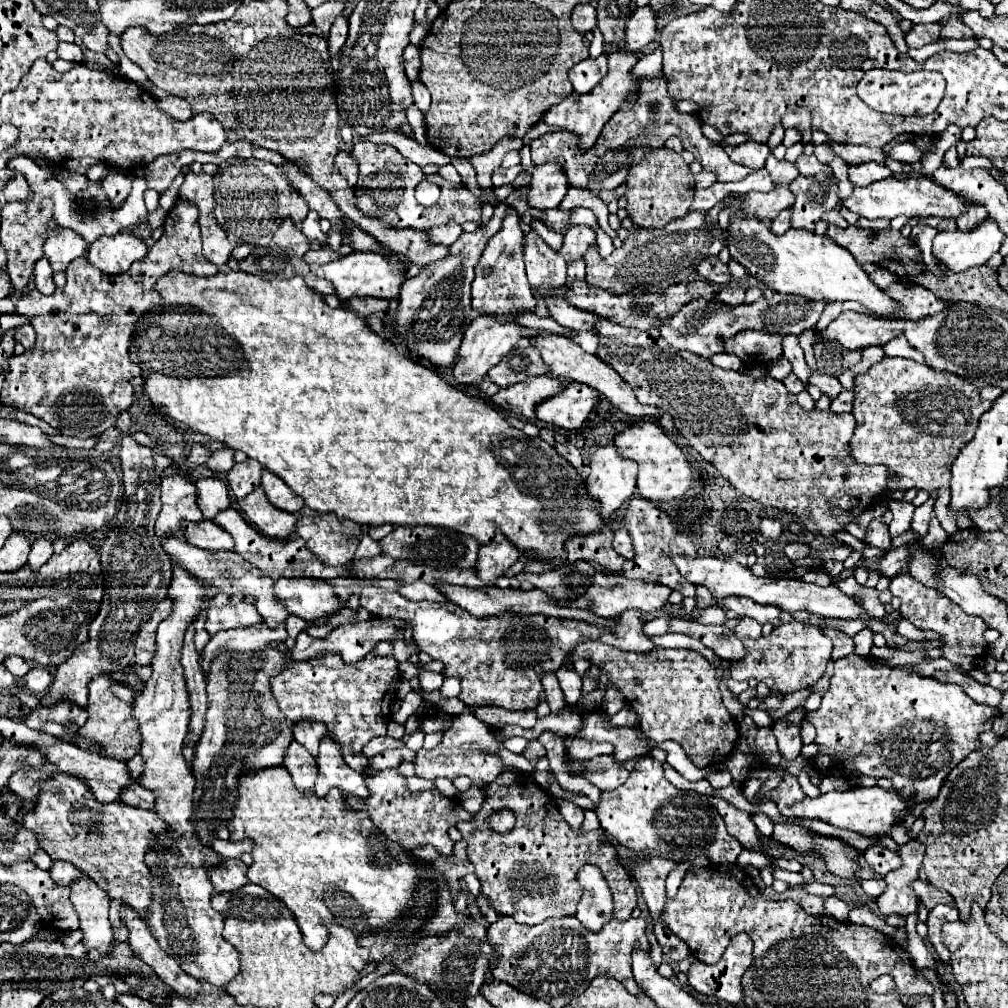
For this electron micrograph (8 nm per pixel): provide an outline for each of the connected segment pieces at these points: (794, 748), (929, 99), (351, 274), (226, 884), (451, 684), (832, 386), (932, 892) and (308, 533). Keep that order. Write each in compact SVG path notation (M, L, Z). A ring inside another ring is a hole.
M797 708L795 712L787 714L783 720L779 720L775 726L773 726L773 732L775 732L775 738L777 738L777 746L779 746L779 754L783 760L795 760L801 752L801 736L799 736L799 722L803 718L803 708ZM785 720L793 722L791 726L785 724Z
M869 70L857 84L859 98L873 110L901 116L925 116L933 114L945 94L945 78L939 72L893 72L893 70Z
M351 252L323 266L311 264L311 272L323 274L323 278L333 284L335 294L341 298L341 302L347 302L353 296L375 296L375 298L391 300L391 298L397 298L401 284L407 280L399 266L391 266L387 256L377 252Z
M237 862L237 864L219 864L215 868L209 868L207 874L209 874L209 880L211 880L213 890L217 894L235 892L235 890L239 890L241 886L245 886L249 882L247 866L243 862Z
M445 677L443 685L440 689L441 694L444 697L457 697L460 693L460 681L458 678L455 677Z
M813 370L811 372L811 378L809 378L809 384L813 384L813 386L817 386L823 394L829 394L831 398L835 398L841 390L843 390L843 386L839 384L839 380L835 378L835 376L827 376L827 374L821 374L819 370Z
M915 880L913 882L913 890L917 894L917 898L923 900L923 904L931 910L933 906L937 904L947 904L947 906L953 906L953 896L945 894L943 890L937 890L935 886L929 886L927 882L921 882L921 880Z
M333 512L299 518L297 534L307 542L309 550L329 566L351 562L363 536L359 524L349 518L339 518Z

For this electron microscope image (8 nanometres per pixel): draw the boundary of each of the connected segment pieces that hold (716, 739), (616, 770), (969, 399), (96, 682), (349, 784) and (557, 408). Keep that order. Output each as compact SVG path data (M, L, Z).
M589 640L579 644L573 656L589 658L589 662L609 678L609 684L615 686L625 696L629 708L637 712L639 726L649 738L657 742L675 740L697 768L705 768L713 764L715 756L727 756L735 750L739 740L737 722L721 702L715 668L701 654L667 648L633 654L599 640Z
M603 754L603 756L595 756L591 760L565 760L567 768L571 768L573 776L581 776L585 780L589 780L591 784L595 784L601 792L605 790L615 790L617 786L621 786L627 776L631 766L637 762L637 758L625 760L625 762L617 762L613 754Z
M885 356L879 364L871 366L867 374L861 374L855 378L855 400L853 400L853 418L855 418L855 432L853 432L853 438L849 442L849 454L851 454L851 460L853 462L859 462L859 464L885 464L893 474L899 476L897 480L897 490L909 490L909 488L923 488L923 490L929 490L931 494L937 492L937 500L943 500L943 502L949 502L949 466L953 462L953 458L957 456L957 450L961 450L963 444L967 444L975 430L977 430L977 424L979 424L979 418L983 412L987 412L993 404L989 400L983 400L979 396L979 388L973 386L971 382L967 382L965 378L957 376L957 374L945 374L945 372L939 372L939 370L931 370L929 366L925 364L919 364L911 358L891 358L891 356Z
M95 676L89 684L89 704L87 704L87 722L77 730L77 738L99 744L99 754L113 760L129 760L137 754L137 730L133 730L131 706L115 698L109 690L109 678Z
M325 736L319 746L319 756L317 756L317 766L319 766L319 778L315 786L317 796L325 796L331 788L339 788L343 794L353 794L359 798L369 796L369 788L365 786L363 774L355 772L347 762L343 760L341 748L331 736Z
M569 382L561 394L537 406L537 418L563 430L577 430L595 410L599 400L601 396L597 390L581 382Z

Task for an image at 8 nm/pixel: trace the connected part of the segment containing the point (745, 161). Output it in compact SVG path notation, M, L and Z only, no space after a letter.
M743 142L739 146L733 148L731 152L731 160L743 166L749 166L753 170L759 170L765 166L765 160L769 156L769 146L761 144L761 142Z

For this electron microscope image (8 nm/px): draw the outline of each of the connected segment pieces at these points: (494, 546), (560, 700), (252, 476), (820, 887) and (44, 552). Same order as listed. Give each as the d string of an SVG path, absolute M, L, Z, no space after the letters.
M497 532L489 546L479 548L475 564L477 578L487 584L493 584L519 560L519 556L519 550L501 532Z
M545 674L545 678L541 678L543 688L545 688L545 696L547 696L547 704L551 708L551 714L561 714L567 706L563 690L555 678L555 674Z
M247 458L241 464L235 464L227 472L227 484L229 484L233 496L237 500L243 500L253 488L257 488L261 484L261 472L263 472L263 466L251 458Z
M813 882L813 884L801 884L801 888L809 894L817 894L817 896L835 896L835 888L833 886L827 886L827 884L819 884L819 882Z
M39 538L33 542L31 546L31 552L29 552L29 560L27 560L27 566L33 570L33 568L39 568L43 566L53 554L53 546L51 542L47 542L45 538Z

